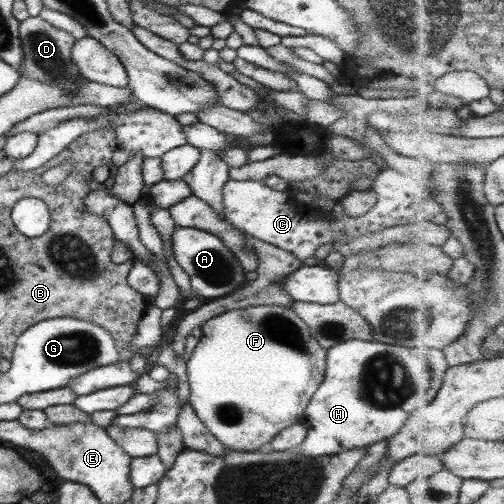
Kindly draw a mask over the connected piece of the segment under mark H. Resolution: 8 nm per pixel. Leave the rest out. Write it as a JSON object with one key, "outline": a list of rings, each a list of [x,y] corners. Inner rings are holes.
{"outline":[[[357,339],[331,345],[325,354],[323,381],[312,395],[300,419],[306,428],[305,439],[293,450],[307,458],[325,457],[340,454],[341,451],[365,449],[380,440],[388,439],[403,427],[414,409],[427,409],[436,401],[449,367],[445,351],[438,348],[409,348]]]}

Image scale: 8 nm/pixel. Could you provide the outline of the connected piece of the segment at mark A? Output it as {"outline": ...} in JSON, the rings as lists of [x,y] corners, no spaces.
{"outline":[[[176,227],[171,234],[170,248],[177,264],[189,276],[190,291],[193,291],[194,296],[214,300],[227,297],[243,286],[243,281],[245,281],[243,267],[231,255],[231,251],[221,243],[219,237],[191,227]]]}

